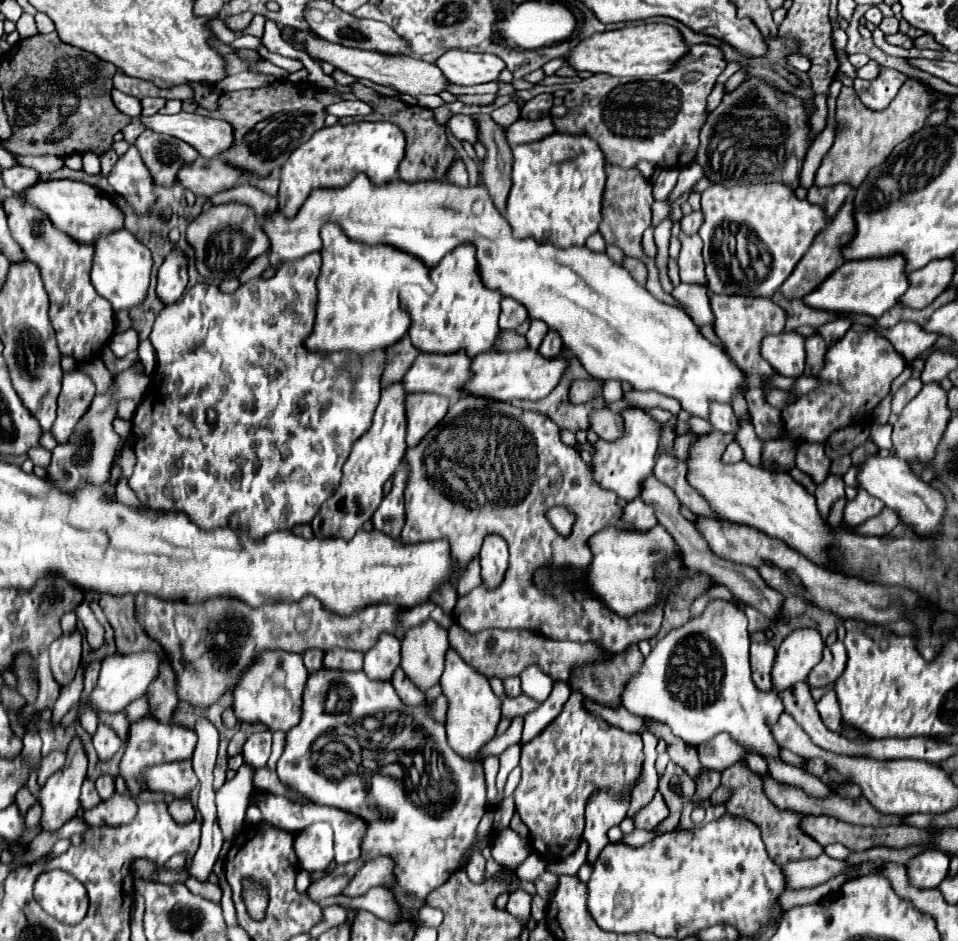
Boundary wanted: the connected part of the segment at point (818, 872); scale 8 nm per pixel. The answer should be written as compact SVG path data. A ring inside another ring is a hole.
M818 855L816 859L806 861L792 861L782 865L782 871L786 873L786 889L804 889L804 887L816 887L826 883L838 873L844 873L850 865L838 859L830 859L828 855Z

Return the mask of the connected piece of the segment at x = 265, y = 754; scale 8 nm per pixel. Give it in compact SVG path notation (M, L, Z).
M270 731L254 733L246 741L242 757L252 767L266 767L266 761L270 757L270 747L272 747L272 733Z

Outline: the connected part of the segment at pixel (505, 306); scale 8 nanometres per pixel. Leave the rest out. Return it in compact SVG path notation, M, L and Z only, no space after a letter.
M506 297L506 299L502 299L500 305L502 305L502 313L500 313L500 321L498 321L500 329L516 329L518 325L522 325L528 319L526 309L518 301Z

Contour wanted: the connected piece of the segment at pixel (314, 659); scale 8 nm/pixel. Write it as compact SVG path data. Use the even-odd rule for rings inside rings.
M308 649L306 653L302 653L302 659L304 659L308 673L316 673L320 669L322 657L324 657L324 651L320 651L320 649Z

